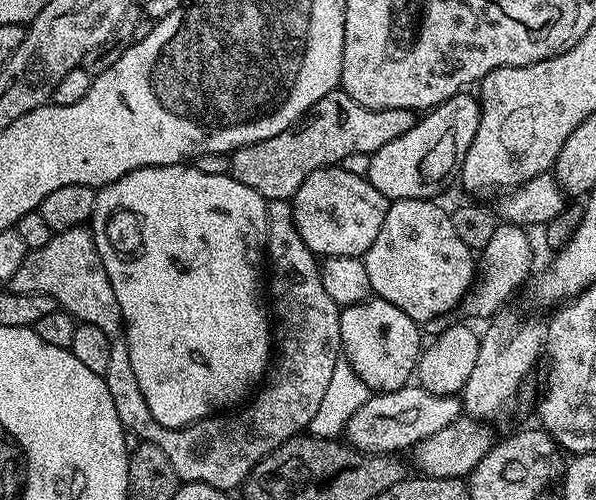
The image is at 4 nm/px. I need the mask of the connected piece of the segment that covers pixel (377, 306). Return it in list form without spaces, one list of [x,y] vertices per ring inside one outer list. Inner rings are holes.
[[[376,297],[365,299],[342,310],[339,333],[344,362],[349,363],[355,373],[359,373],[359,381],[363,381],[370,392],[380,393],[408,387],[422,355],[420,330],[422,328],[417,320],[407,317],[407,313],[391,305],[391,301]]]

